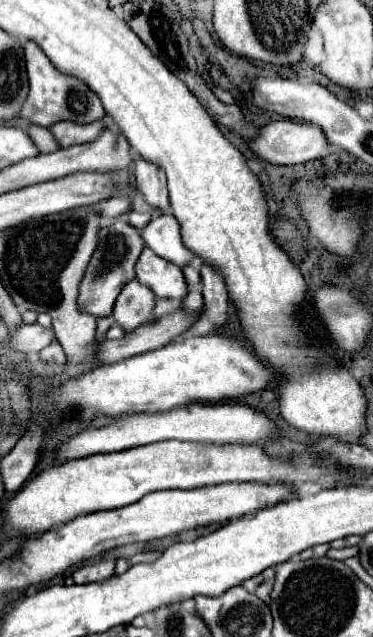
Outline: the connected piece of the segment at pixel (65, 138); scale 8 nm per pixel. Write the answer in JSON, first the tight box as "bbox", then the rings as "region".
{"bbox":[49,120,109,148],"region":[[[101,120],[101,122],[93,122],[89,126],[81,126],[81,124],[73,124],[73,122],[57,122],[53,124],[49,130],[55,136],[57,144],[67,148],[73,144],[81,144],[81,142],[91,142],[93,138],[97,138],[97,134],[109,124],[109,120]]]}

